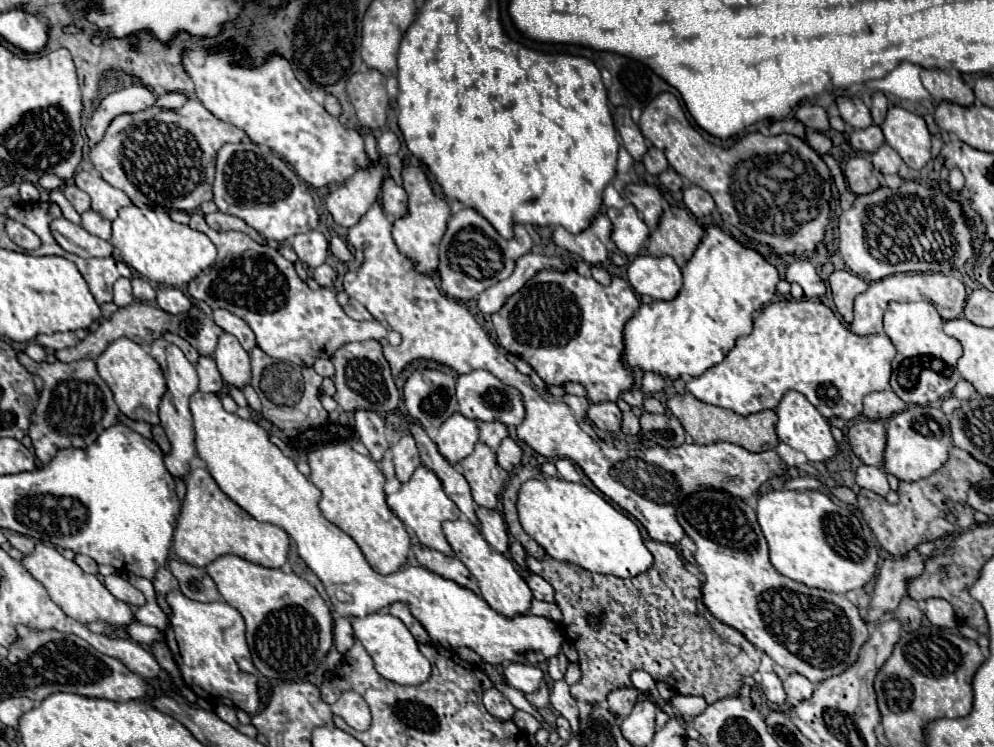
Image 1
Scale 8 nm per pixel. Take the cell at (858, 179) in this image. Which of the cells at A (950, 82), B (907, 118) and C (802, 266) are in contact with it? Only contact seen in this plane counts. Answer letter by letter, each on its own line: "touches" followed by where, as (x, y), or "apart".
A: apart
B: apart
C: apart

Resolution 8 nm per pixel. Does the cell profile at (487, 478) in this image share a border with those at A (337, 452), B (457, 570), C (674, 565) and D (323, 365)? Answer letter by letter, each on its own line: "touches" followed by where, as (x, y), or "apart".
A: apart
B: apart
C: touches (502, 490)
D: apart

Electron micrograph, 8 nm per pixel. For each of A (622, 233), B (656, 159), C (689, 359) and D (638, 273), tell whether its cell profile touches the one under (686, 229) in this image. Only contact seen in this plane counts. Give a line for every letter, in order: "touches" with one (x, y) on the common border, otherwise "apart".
A: touches (647, 240)
B: apart
C: touches (695, 249)
D: touches (664, 255)

